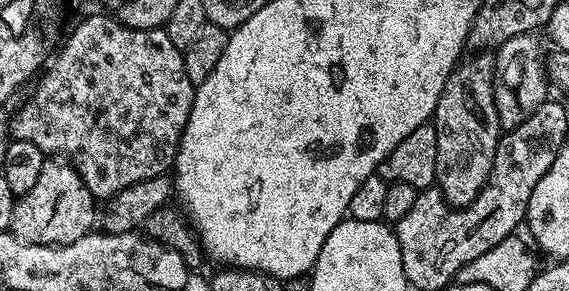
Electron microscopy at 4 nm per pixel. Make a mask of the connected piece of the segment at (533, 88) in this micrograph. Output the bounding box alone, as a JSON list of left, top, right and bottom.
[493,33,551,131]

